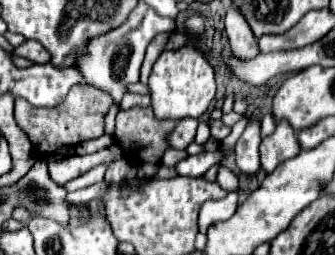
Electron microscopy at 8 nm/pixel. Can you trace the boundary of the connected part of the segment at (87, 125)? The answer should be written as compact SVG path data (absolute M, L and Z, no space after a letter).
M76 84L68 92L66 100L54 108L32 108L28 102L16 100L16 124L24 128L28 138L32 140L34 152L44 154L44 144L48 144L48 152L52 152L58 144L80 144L90 138L98 138L104 132L104 116L110 108L110 98L102 90L96 90L88 84Z

